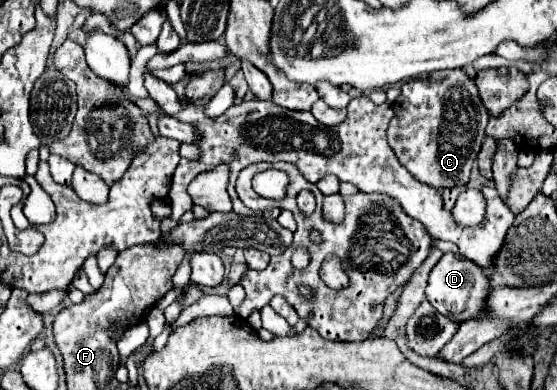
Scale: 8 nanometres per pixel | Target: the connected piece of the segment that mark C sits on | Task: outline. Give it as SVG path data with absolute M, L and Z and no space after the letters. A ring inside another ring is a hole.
M462 69L436 71L410 79L392 103L394 117L388 125L388 143L398 161L422 183L434 189L464 187L472 163L484 143L488 111L480 101L474 79Z

